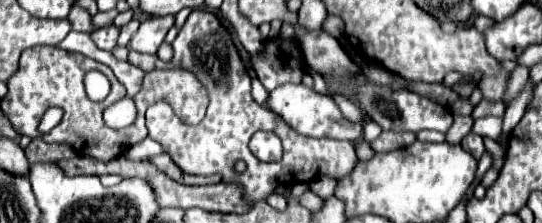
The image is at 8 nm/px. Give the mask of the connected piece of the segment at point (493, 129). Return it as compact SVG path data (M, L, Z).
M482 117L482 119L474 119L472 131L482 135L482 137L490 137L498 143L504 143L506 147L506 135L502 135L502 119L498 117Z

